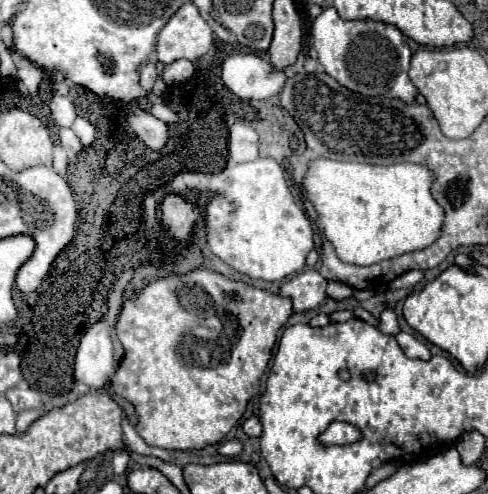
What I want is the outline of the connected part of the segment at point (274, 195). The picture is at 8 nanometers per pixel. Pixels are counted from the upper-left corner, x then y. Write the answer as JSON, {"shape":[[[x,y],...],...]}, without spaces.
{"shape":[[[257,158],[253,162],[229,166],[221,172],[209,174],[209,202],[203,206],[205,208],[205,238],[209,250],[221,258],[227,266],[233,270],[257,278],[257,280],[283,280],[287,276],[293,276],[301,272],[305,266],[307,254],[313,250],[313,228],[305,212],[297,206],[287,182],[283,168],[273,160],[273,158]]]}

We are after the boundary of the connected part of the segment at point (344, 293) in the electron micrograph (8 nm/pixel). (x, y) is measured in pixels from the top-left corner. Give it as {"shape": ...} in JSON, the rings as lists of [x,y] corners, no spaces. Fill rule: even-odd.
{"shape":[[[329,282],[327,296],[333,300],[349,300],[353,296],[353,288],[343,282]]]}

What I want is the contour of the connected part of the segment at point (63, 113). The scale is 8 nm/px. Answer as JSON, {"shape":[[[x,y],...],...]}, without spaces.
{"shape":[[[55,96],[51,100],[51,114],[53,114],[53,120],[59,124],[59,126],[69,126],[75,118],[73,110],[71,110],[71,100],[65,98],[65,96]]]}

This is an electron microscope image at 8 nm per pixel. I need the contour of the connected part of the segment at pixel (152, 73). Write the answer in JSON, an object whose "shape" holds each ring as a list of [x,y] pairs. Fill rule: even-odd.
{"shape":[[[151,58],[143,68],[141,68],[141,84],[145,90],[151,90],[153,84],[155,84],[155,78],[157,78],[157,64],[155,60]]]}

